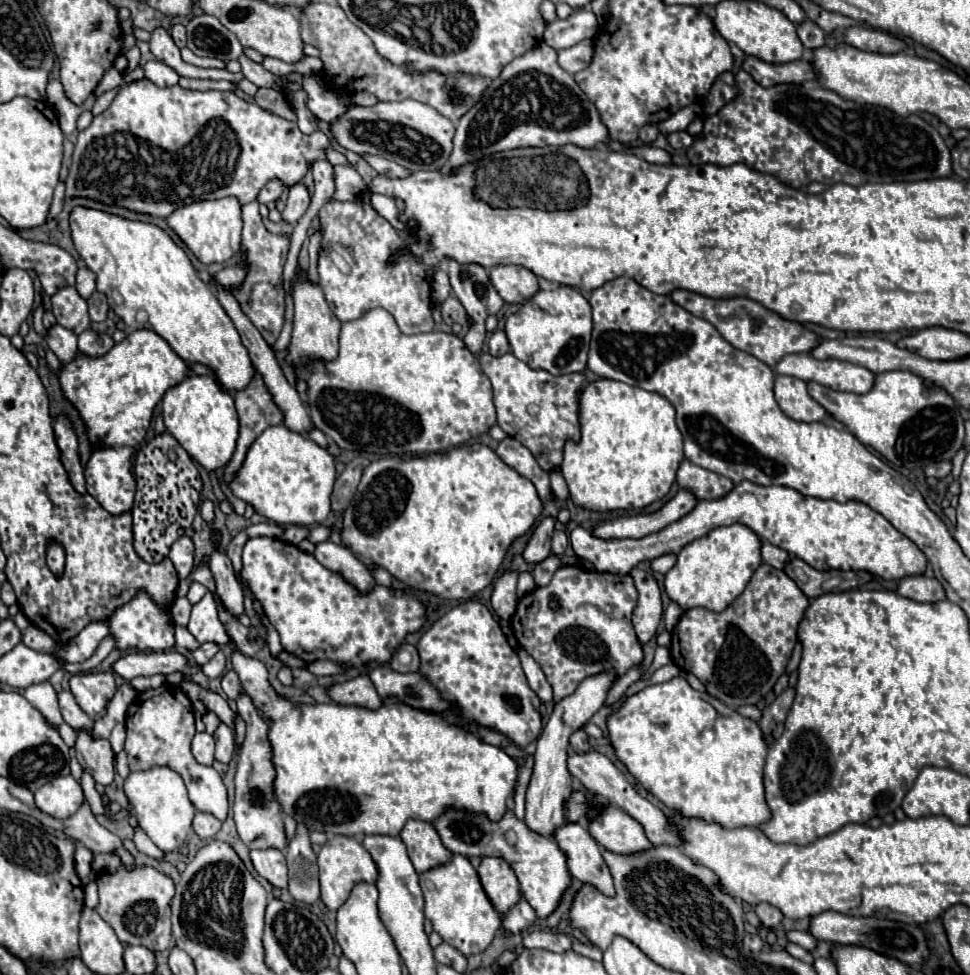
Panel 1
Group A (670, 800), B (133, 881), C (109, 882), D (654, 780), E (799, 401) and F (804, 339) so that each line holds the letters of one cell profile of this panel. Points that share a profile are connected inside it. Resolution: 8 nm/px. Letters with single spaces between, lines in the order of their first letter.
A D
B C
E
F

